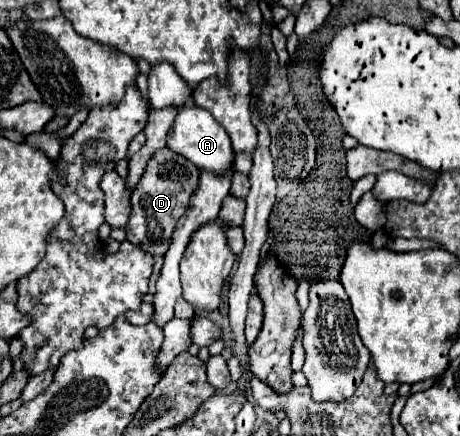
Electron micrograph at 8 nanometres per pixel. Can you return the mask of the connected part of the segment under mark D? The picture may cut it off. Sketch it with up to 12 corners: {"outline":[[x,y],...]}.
{"outline":[[154,152],[132,192],[126,240],[164,256],[200,170]]}

